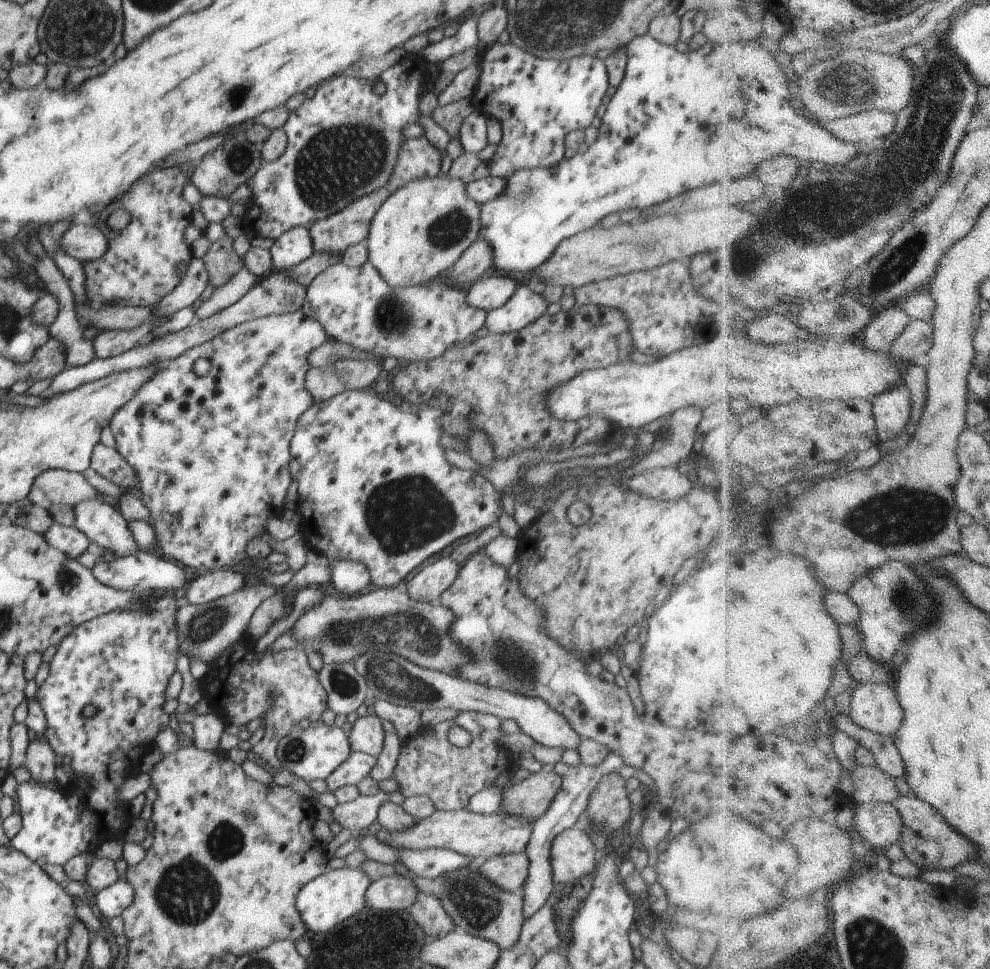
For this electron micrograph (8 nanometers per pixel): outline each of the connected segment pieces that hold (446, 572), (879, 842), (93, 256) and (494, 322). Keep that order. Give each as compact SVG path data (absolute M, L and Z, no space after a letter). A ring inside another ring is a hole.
M452 557L440 558L424 566L407 582L407 594L413 601L440 603L441 594L452 586L460 565Z
M863 803L854 811L854 828L864 835L868 846L887 849L902 838L905 820L894 803Z
M86 224L72 226L60 240L60 248L82 263L96 260L107 251L107 246L104 234L98 228Z
M524 283L518 285L504 306L487 311L485 326L497 335L518 332L553 309L542 293L532 291Z

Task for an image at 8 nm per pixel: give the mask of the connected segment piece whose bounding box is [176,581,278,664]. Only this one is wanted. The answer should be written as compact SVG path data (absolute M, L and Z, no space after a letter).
M248 581L242 588L228 596L223 596L210 602L193 605L187 603L177 610L177 629L179 652L193 656L195 659L209 664L225 648L238 642L239 638L247 632L247 626L256 609L278 592L278 588L266 583L255 584Z

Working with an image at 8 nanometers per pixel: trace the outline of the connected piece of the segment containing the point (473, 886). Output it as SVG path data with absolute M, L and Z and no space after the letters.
M471 857L467 858L467 862L470 864L433 879L412 876L412 880L420 892L435 896L442 903L456 928L494 941L500 945L502 951L511 949L518 942L525 921L522 892L502 890L478 870L479 862L473 861Z

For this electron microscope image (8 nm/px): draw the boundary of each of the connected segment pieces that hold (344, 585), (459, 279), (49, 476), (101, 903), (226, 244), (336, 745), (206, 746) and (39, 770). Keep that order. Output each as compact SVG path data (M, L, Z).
M331 560L331 583L342 594L364 590L371 580L367 568L360 561Z
M478 238L460 255L445 276L448 280L452 280L454 285L467 289L471 283L489 274L489 270L493 268L492 247L484 239Z
M66 469L41 472L35 479L27 499L43 509L66 505L73 507L86 499L99 497L97 490L82 473Z
M122 858L115 862L119 877L112 886L96 892L93 897L95 911L102 919L110 921L114 916L120 916L134 900L135 890L127 879L126 873L129 867Z
M232 237L211 243L208 254L202 259L209 274L209 283L215 288L226 284L242 268L242 259L236 254Z
M316 722L306 729L293 728L288 736L279 740L276 754L282 769L309 783L312 780L326 780L350 756L351 751L349 736L340 727Z
M191 710L185 713L177 713L175 717L178 722L192 723L193 746L208 752L220 752L220 738L225 732L226 724L214 713L200 715Z
M32 739L28 743L24 766L38 784L55 780L54 772L57 766L54 760L56 760L56 754L45 740Z

